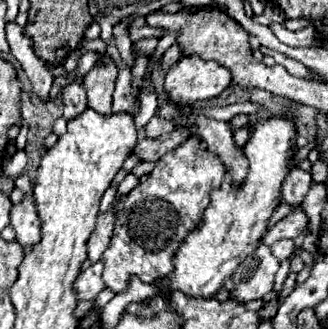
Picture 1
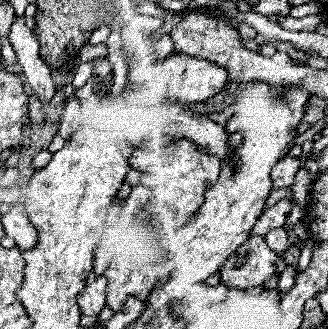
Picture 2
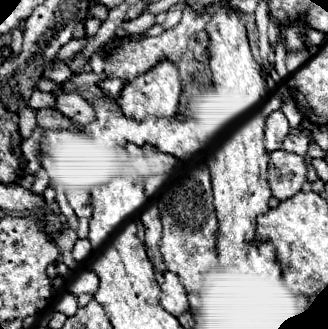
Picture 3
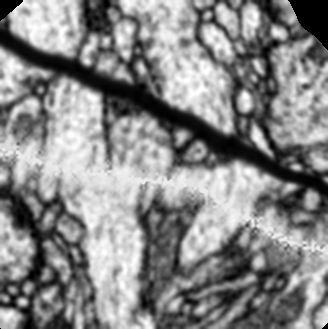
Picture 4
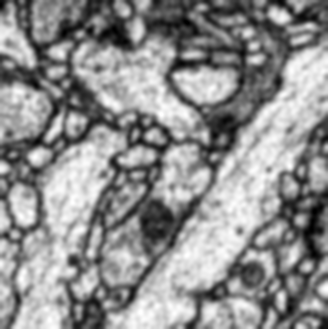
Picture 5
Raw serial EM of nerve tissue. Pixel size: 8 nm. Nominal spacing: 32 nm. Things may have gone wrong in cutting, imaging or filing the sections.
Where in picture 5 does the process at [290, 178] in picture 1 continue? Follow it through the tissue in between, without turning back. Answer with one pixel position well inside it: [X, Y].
[291, 187]

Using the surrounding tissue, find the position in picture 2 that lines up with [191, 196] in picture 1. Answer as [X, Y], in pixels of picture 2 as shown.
[190, 196]

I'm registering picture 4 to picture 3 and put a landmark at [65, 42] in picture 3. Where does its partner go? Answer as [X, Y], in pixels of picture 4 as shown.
[292, 273]

